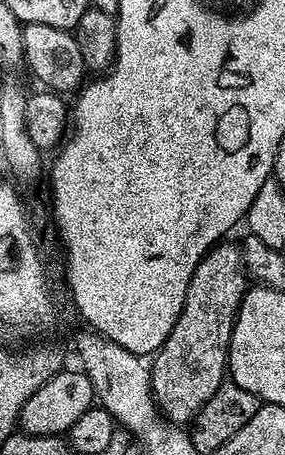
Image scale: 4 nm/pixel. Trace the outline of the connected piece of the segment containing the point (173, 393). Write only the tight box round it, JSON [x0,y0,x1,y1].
[149,241,248,425]

